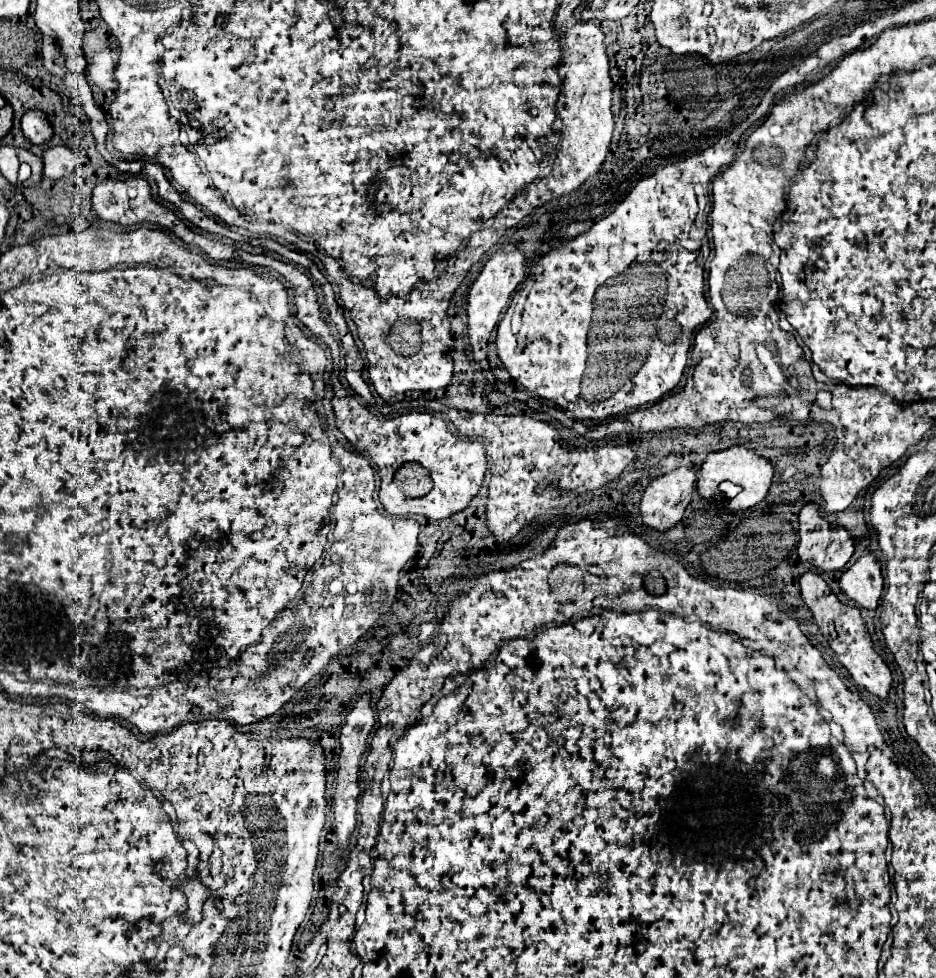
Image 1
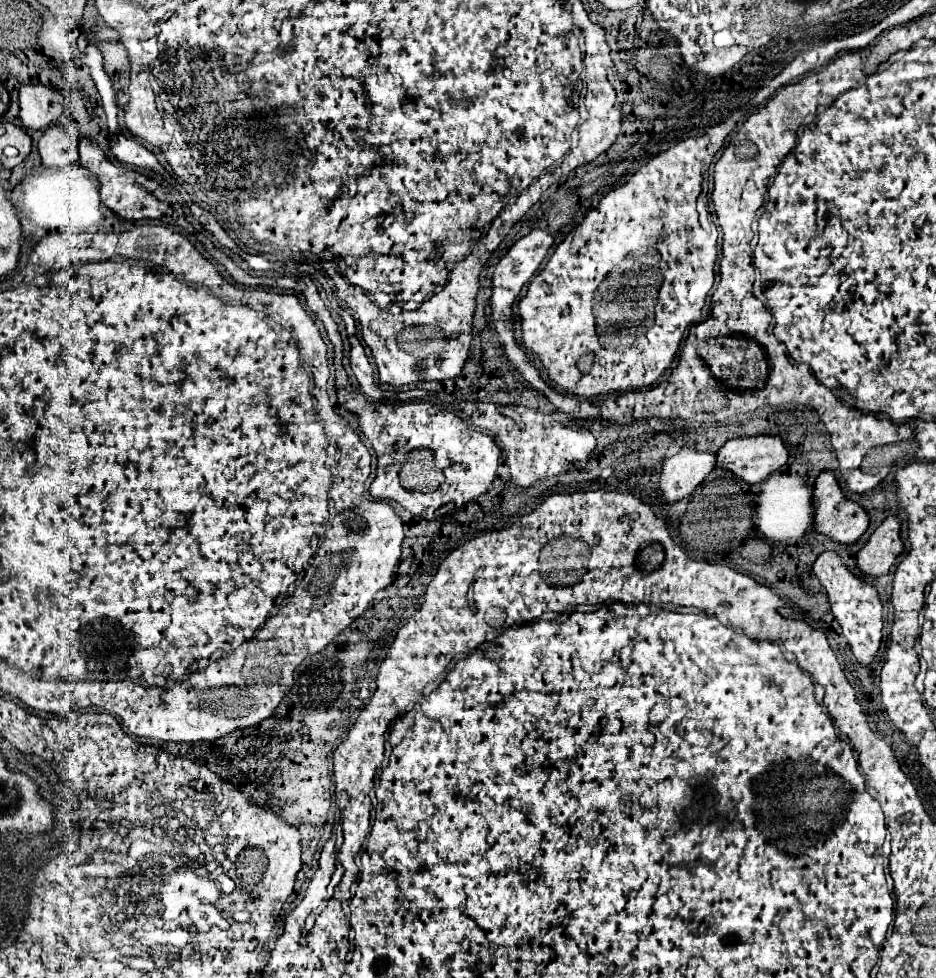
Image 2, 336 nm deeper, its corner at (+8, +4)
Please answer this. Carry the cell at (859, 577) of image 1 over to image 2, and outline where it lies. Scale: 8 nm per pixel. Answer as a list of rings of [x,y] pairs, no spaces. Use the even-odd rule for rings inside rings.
[[[888,516],[870,536],[866,546],[856,554],[856,564],[862,572],[872,578],[884,576],[890,572],[890,566],[902,554],[904,542],[900,538],[900,520]]]

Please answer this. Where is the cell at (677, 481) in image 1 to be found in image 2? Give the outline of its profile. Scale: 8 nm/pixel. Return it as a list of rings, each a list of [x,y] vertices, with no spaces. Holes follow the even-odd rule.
[[[684,448],[676,456],[664,460],[660,490],[668,502],[676,502],[690,496],[714,468],[716,454]]]

